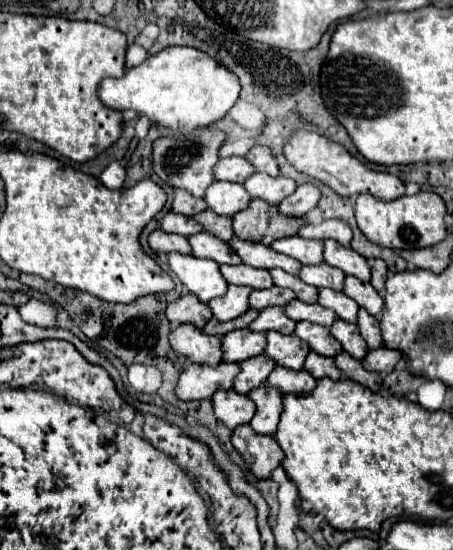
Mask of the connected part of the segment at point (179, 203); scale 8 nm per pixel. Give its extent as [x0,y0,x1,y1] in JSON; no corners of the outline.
[173,190,205,216]

